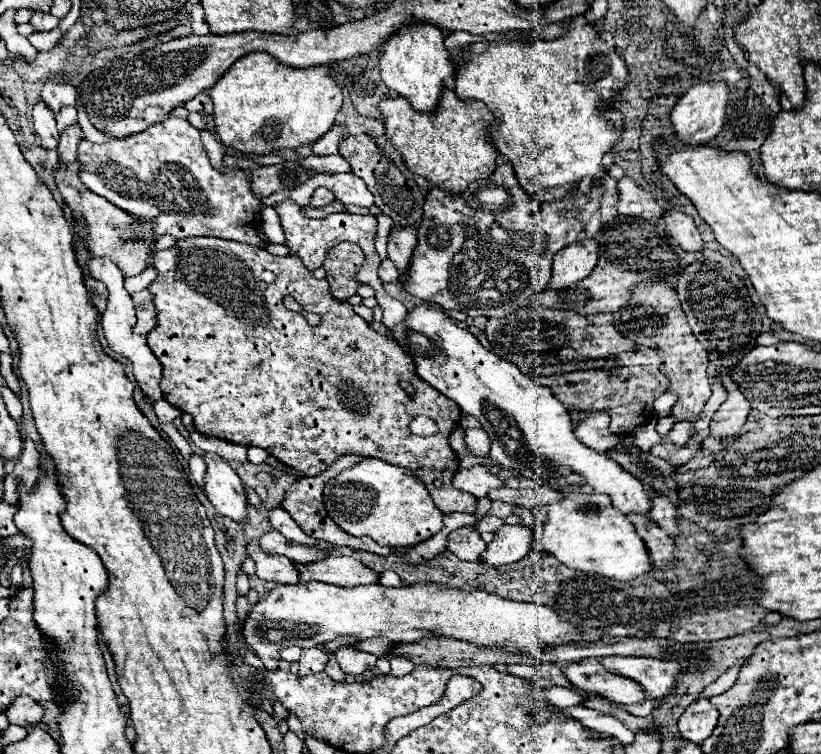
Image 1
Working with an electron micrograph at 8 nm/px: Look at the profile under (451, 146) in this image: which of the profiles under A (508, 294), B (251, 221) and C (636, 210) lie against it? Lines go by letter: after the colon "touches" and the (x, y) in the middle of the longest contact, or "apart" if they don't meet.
A: touches (468, 184)
B: apart
C: apart

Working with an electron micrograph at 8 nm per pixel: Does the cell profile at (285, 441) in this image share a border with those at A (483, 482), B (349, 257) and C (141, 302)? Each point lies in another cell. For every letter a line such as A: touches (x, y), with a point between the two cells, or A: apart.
A: touches (458, 488)
B: touches (331, 291)
C: touches (154, 307)

